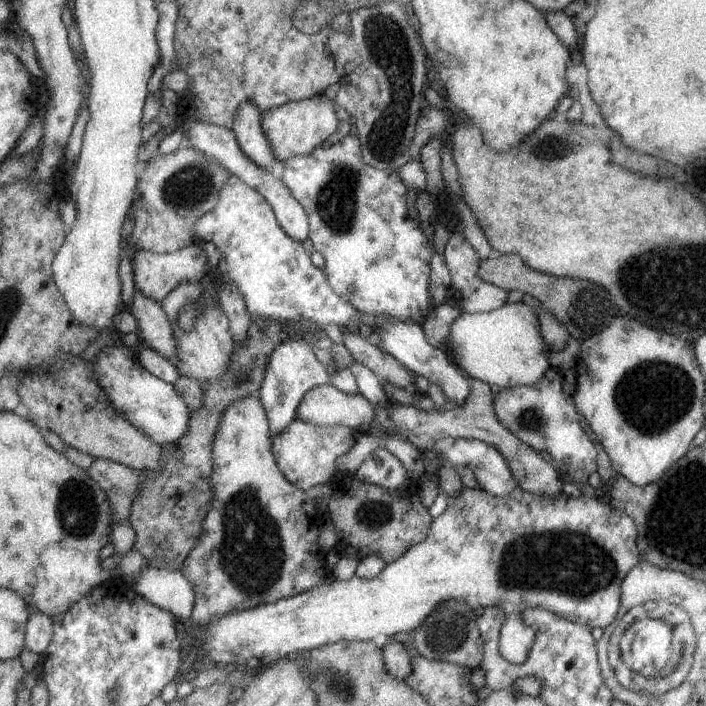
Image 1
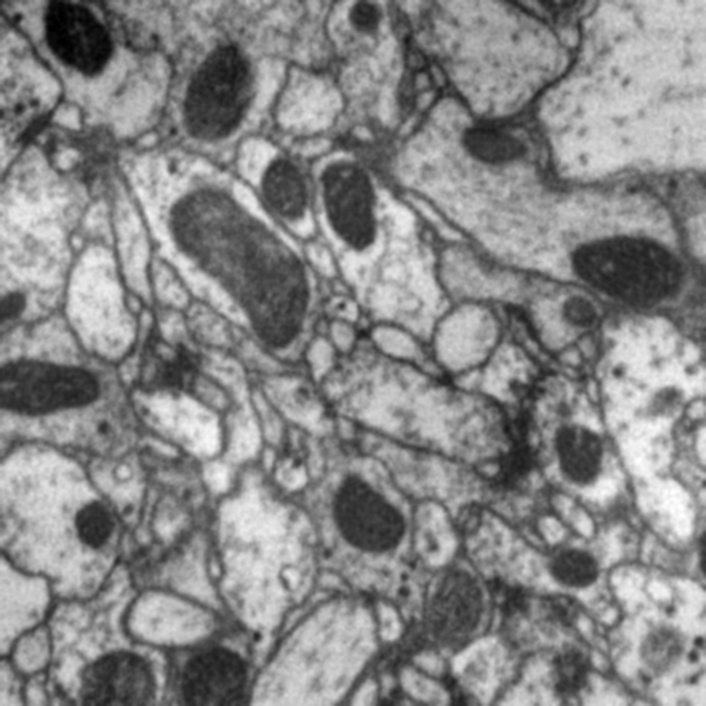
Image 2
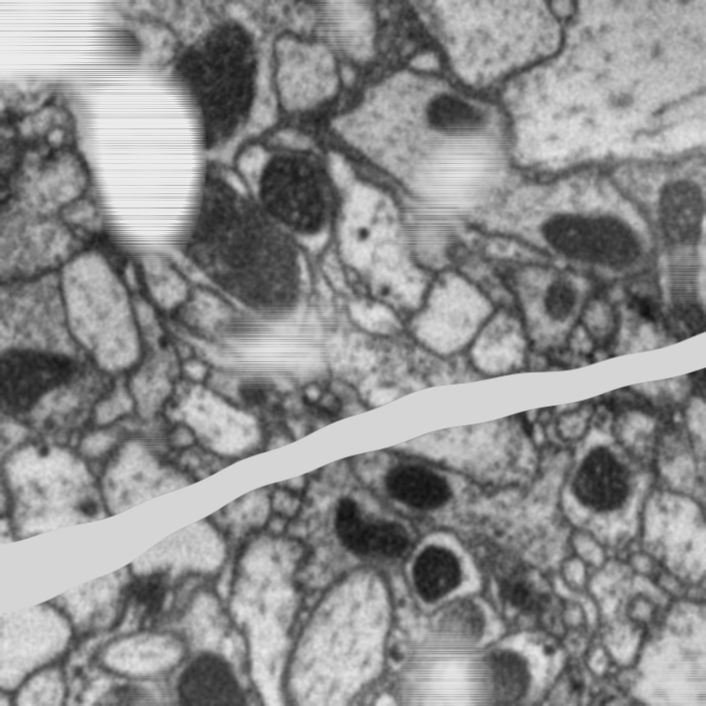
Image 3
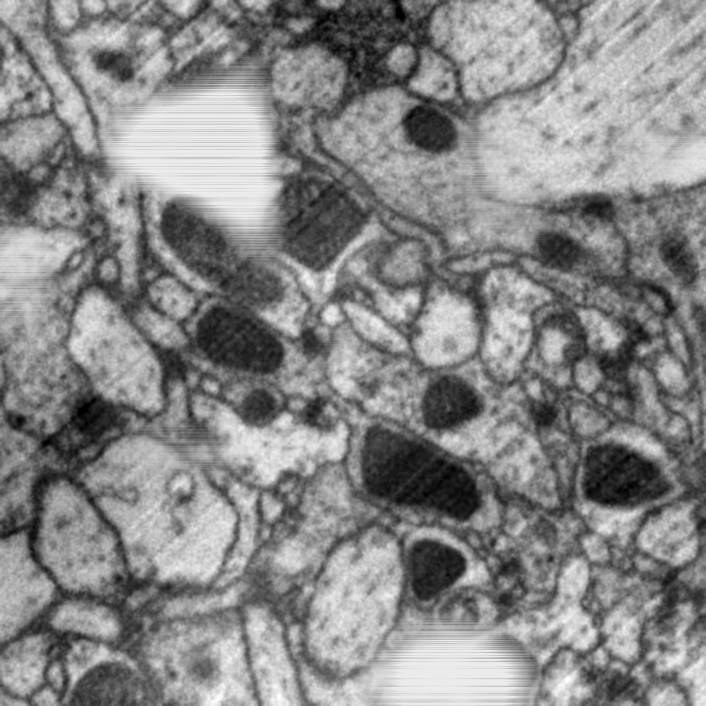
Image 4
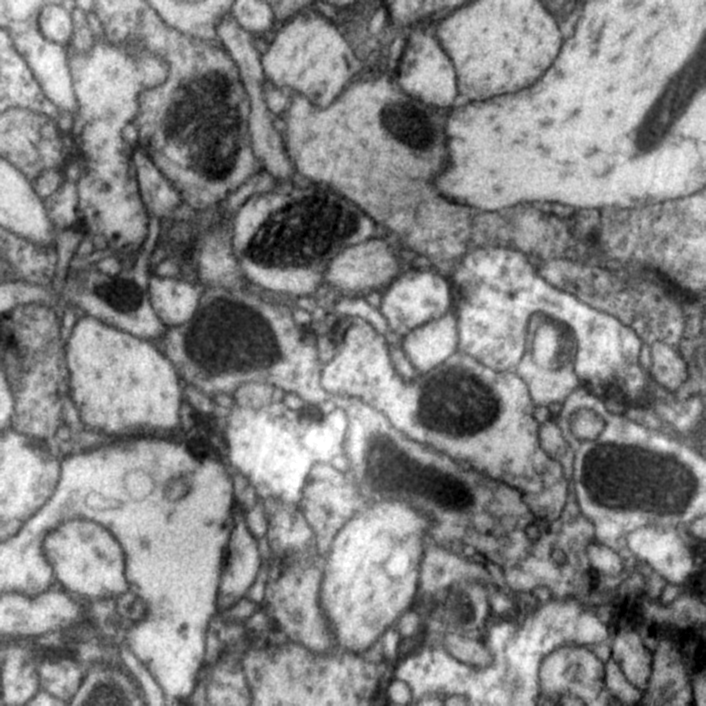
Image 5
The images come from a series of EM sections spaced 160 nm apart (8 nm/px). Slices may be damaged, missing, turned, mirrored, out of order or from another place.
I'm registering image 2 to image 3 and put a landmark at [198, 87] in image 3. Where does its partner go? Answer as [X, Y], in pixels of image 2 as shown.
[202, 100]

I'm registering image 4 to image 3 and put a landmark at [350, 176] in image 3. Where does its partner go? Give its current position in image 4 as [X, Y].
[356, 194]

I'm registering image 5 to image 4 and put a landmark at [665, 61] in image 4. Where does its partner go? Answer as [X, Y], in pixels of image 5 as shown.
[665, 61]

